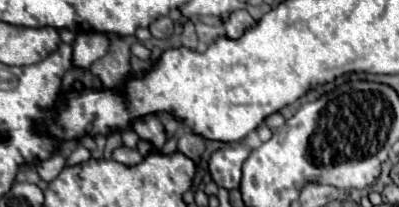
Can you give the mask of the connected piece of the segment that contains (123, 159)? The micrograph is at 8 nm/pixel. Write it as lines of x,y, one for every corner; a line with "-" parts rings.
117,147
117,149
113,149
113,159
119,163
125,163
125,165
133,165
133,163
139,163
143,157
135,149

